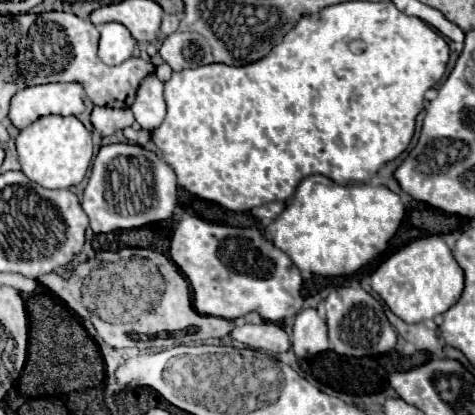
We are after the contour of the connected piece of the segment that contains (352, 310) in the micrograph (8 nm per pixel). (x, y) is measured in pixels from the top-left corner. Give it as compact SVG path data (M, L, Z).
M341 287L333 291L325 299L325 309L327 309L329 341L333 351L339 351L339 355L355 355L355 357L381 355L389 353L395 347L397 333L387 321L381 303L361 287Z

